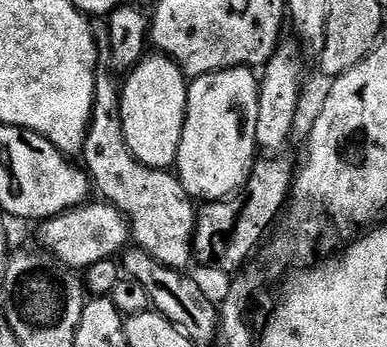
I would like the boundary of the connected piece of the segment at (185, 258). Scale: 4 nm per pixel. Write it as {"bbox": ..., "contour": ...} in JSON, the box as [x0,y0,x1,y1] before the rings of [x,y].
{"bbox":[82,71,197,270],"contour":[[[104,71],[96,74],[96,98],[92,104],[92,118],[88,124],[88,134],[84,140],[82,165],[86,170],[91,184],[100,192],[99,196],[124,213],[130,226],[130,237],[135,248],[146,251],[163,265],[171,269],[187,270],[188,264],[193,264],[192,236],[196,230],[197,206],[186,190],[182,187],[180,178],[175,172],[166,169],[151,169],[136,161],[134,155],[126,147],[126,139],[121,127],[120,119],[120,91],[121,86],[110,74]]]}

